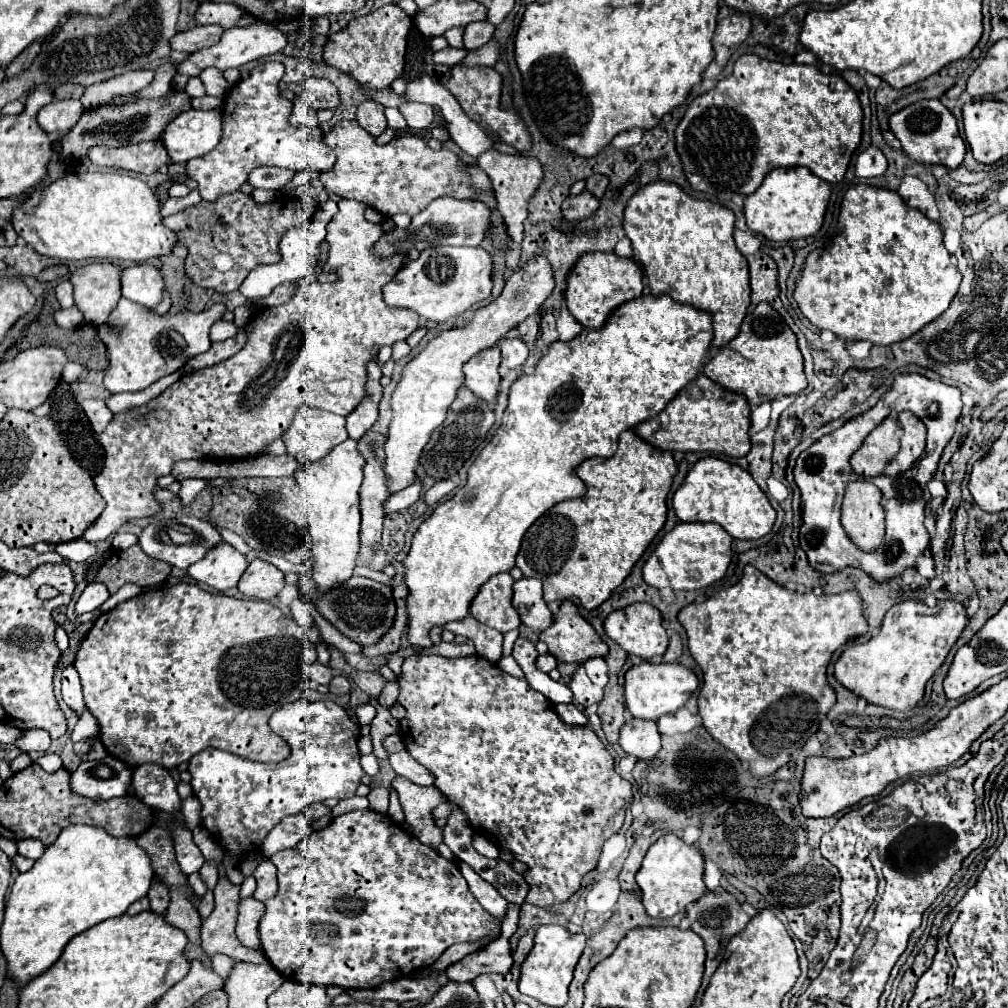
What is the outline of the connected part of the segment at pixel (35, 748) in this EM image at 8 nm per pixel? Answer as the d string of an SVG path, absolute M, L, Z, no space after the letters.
M29 729L17 741L17 747L25 753L45 753L49 749L49 745L51 745L51 737L43 729Z

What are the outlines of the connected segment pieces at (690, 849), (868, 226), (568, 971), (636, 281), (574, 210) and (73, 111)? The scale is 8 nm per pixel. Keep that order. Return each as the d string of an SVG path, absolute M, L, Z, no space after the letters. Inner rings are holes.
M673 833L659 837L651 845L635 879L641 887L641 903L647 915L655 919L673 917L683 911L689 903L701 899L707 893L707 887L703 883L703 855L697 847L683 843Z
M855 185L847 189L841 201L837 231L825 247L807 255L803 275L793 291L801 313L815 327L829 329L845 341L865 339L873 345L891 345L909 339L947 311L959 289L961 273L951 265L939 223L927 219L919 209L911 209L895 191Z
M541 925L533 937L533 949L521 965L519 991L539 999L549 1007L563 1007L567 1003L567 987L573 979L573 969L583 953L585 935L573 935L561 925Z
M585 253L577 259L575 267L567 277L565 303L569 313L589 329L599 329L605 325L607 317L623 303L641 297L643 293L643 275L639 265L633 259L619 257L615 253Z
M587 191L581 195L569 195L563 205L563 219L565 221L583 221L589 219L599 209L599 201L593 199Z
M55 99L53 103L41 107L37 115L37 123L45 133L69 131L79 121L83 111L85 107L81 105L79 99L65 99L65 101Z

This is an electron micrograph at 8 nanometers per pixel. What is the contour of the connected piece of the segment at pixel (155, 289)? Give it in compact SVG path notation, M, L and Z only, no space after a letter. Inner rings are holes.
M149 263L129 265L121 271L121 293L131 301L137 301L145 307L157 307L163 297L163 289L165 281L159 269Z

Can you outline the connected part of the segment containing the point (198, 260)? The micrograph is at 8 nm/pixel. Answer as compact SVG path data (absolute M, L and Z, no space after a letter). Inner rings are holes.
M241 191L219 197L213 203L201 201L175 215L165 217L165 227L173 229L181 243L189 249L185 259L187 275L195 285L211 287L217 293L237 291L243 279L261 263L281 261L279 241L283 233L309 219L315 203L297 197L279 197L271 203L255 203L251 195Z

